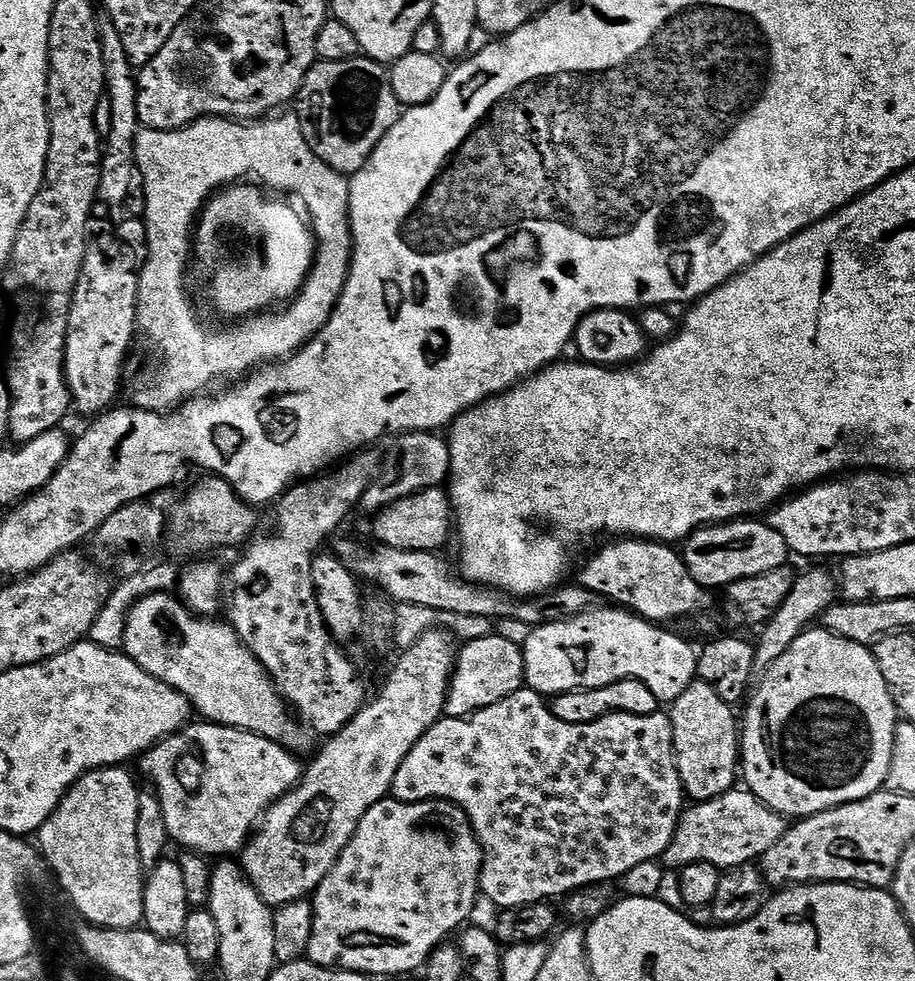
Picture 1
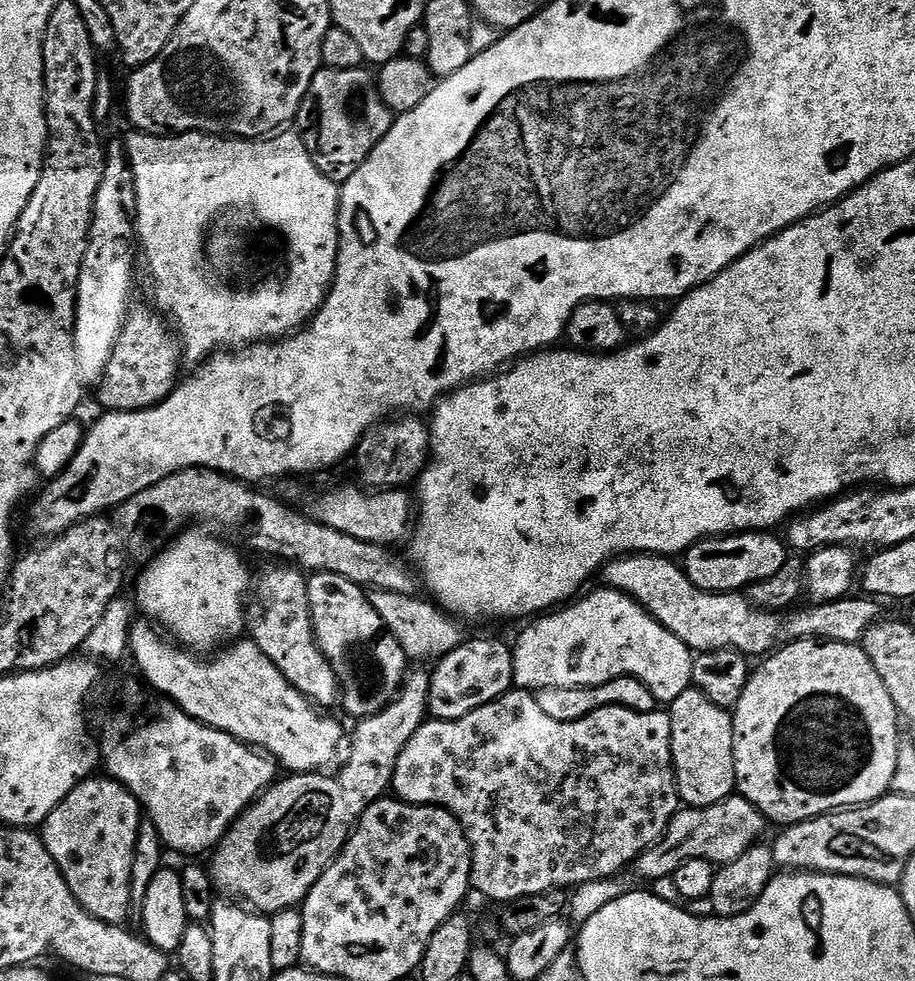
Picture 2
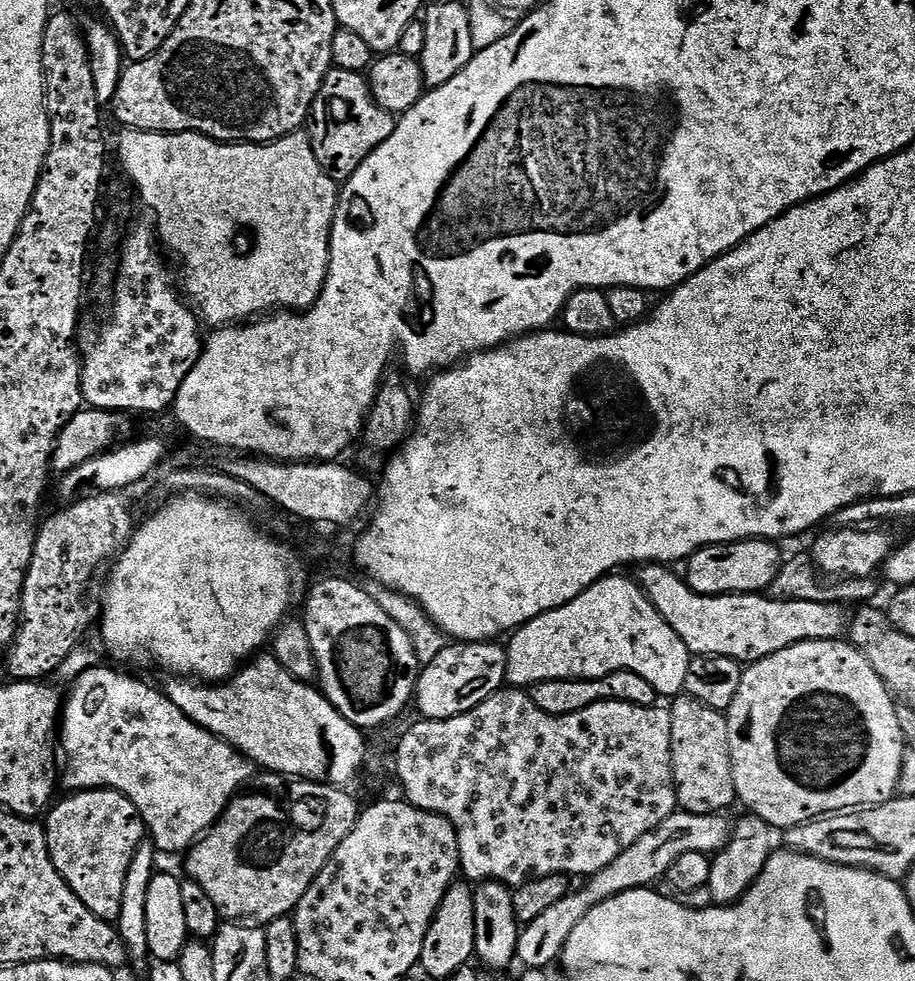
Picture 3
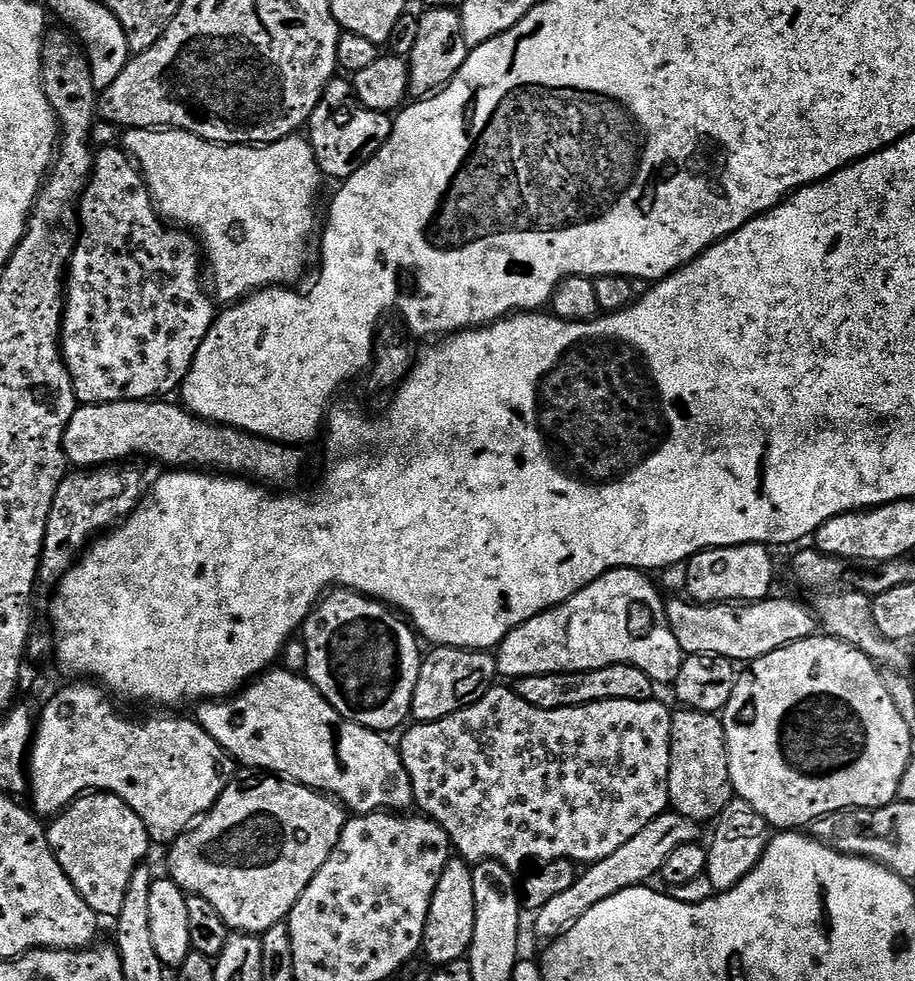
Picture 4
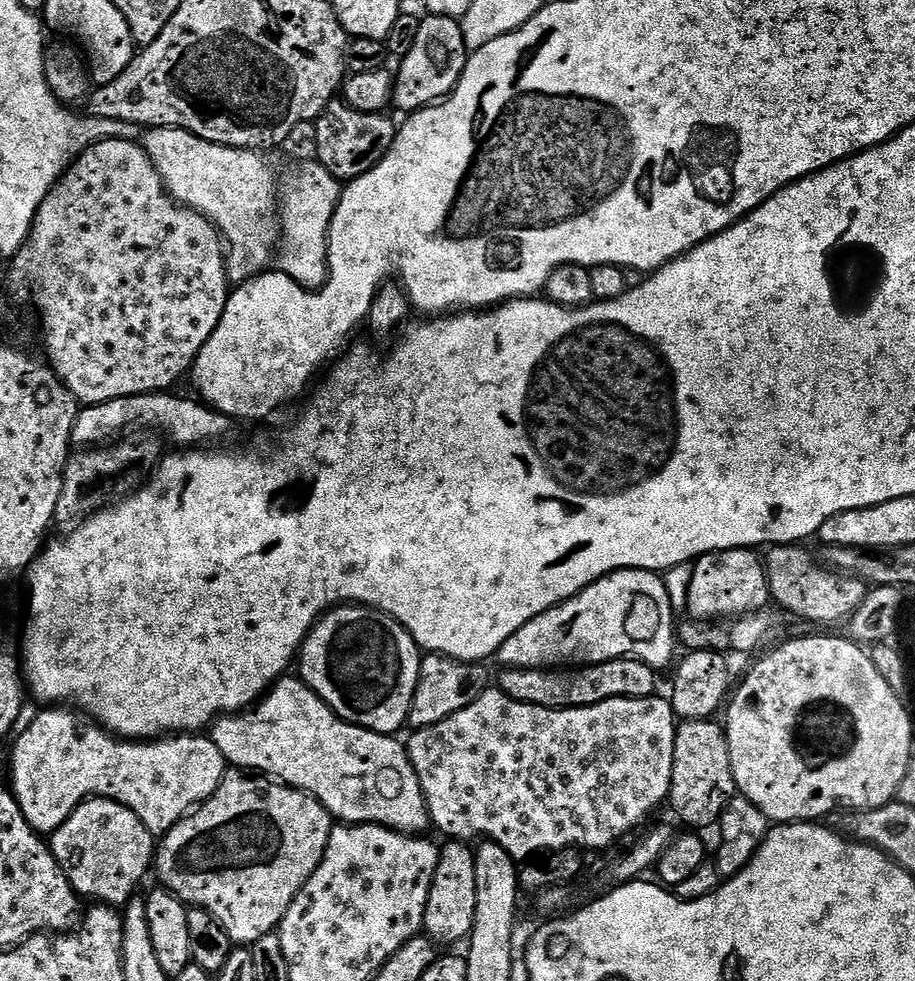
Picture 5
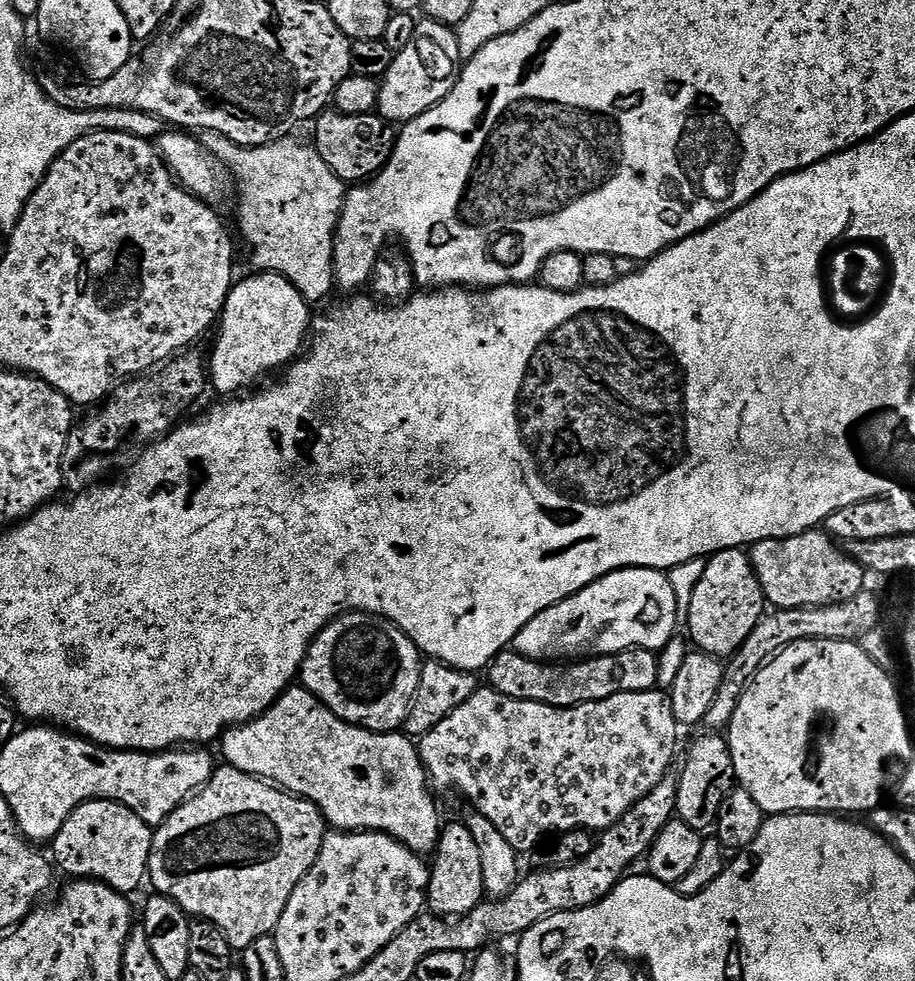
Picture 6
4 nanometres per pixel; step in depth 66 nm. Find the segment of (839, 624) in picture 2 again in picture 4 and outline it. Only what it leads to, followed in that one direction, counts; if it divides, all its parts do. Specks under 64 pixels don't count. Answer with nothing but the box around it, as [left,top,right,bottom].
[667,598,818,662]

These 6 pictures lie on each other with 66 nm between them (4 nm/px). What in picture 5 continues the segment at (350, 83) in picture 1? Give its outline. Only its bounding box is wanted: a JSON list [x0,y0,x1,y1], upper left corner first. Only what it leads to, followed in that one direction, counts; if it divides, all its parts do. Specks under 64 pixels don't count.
[314,98,397,182]

